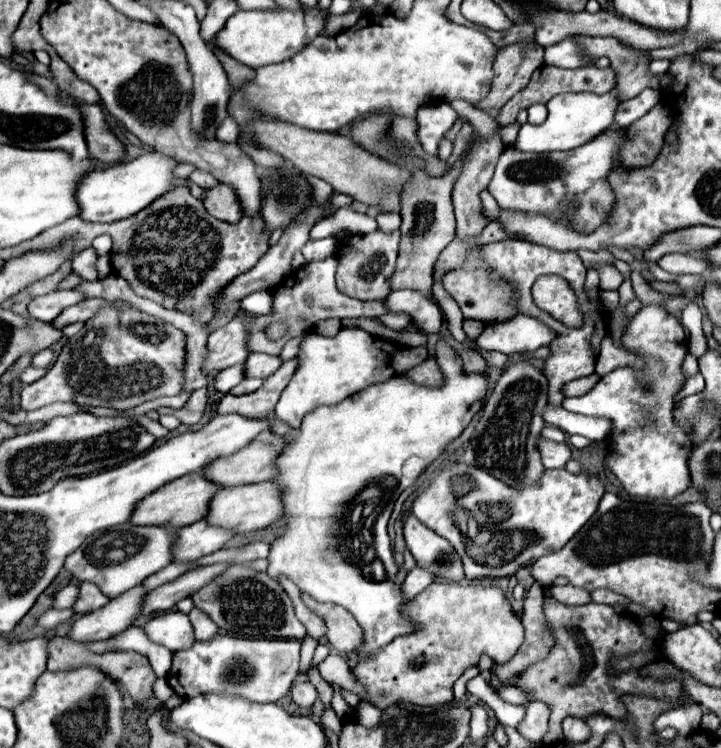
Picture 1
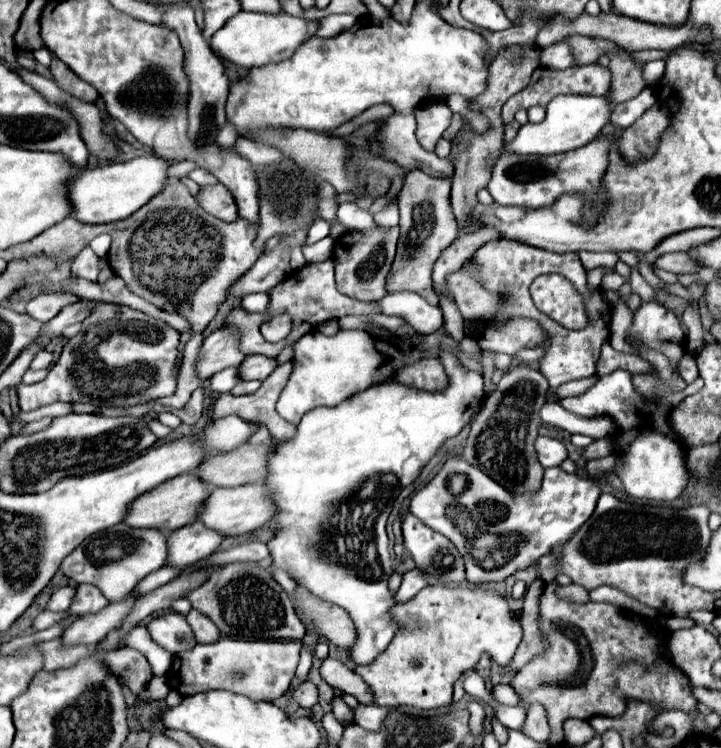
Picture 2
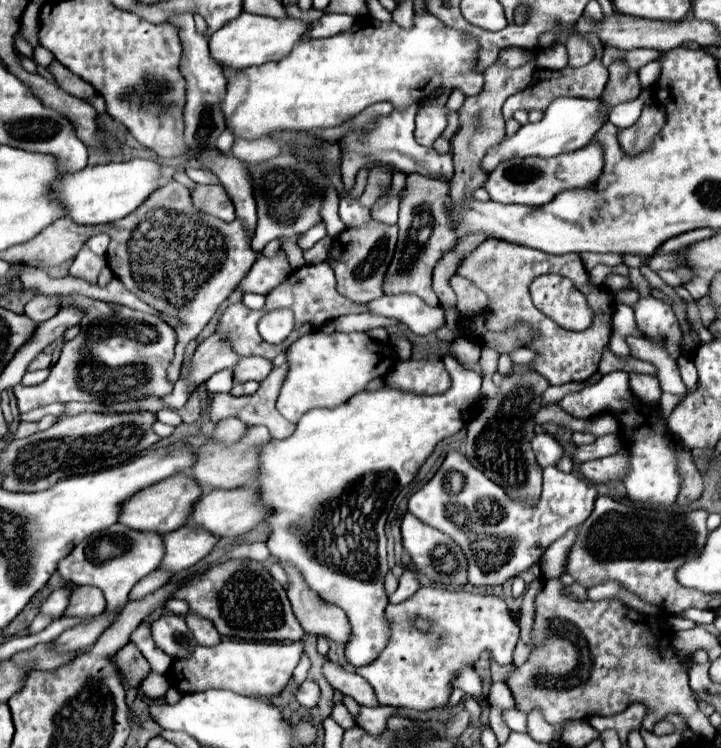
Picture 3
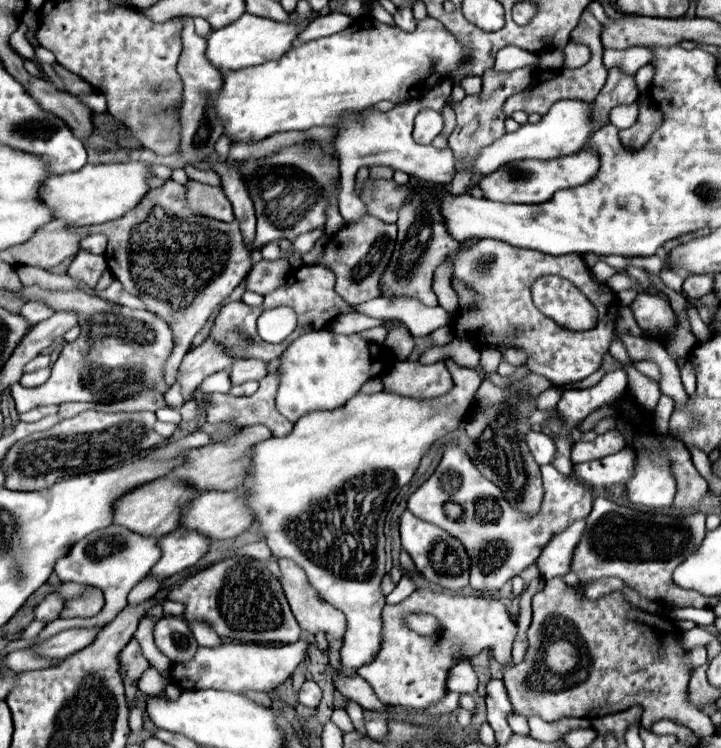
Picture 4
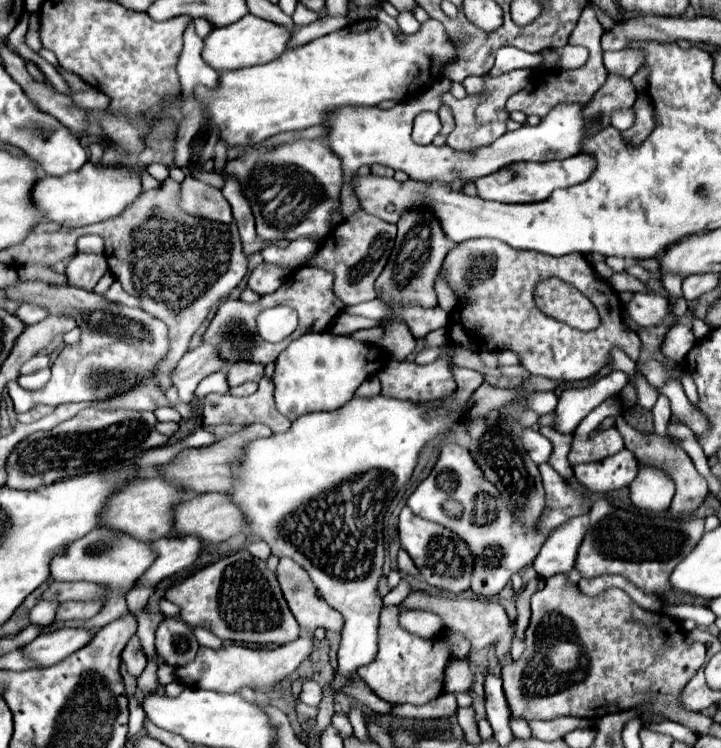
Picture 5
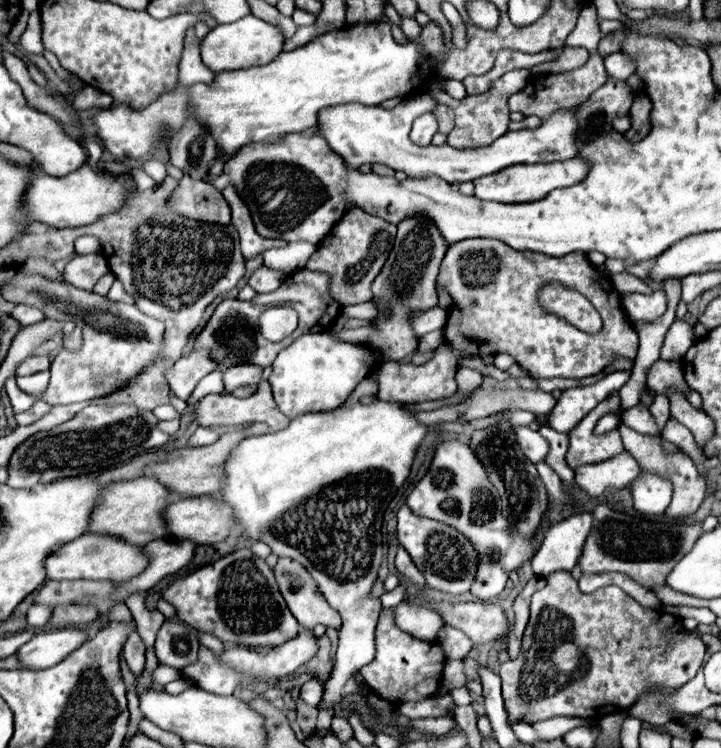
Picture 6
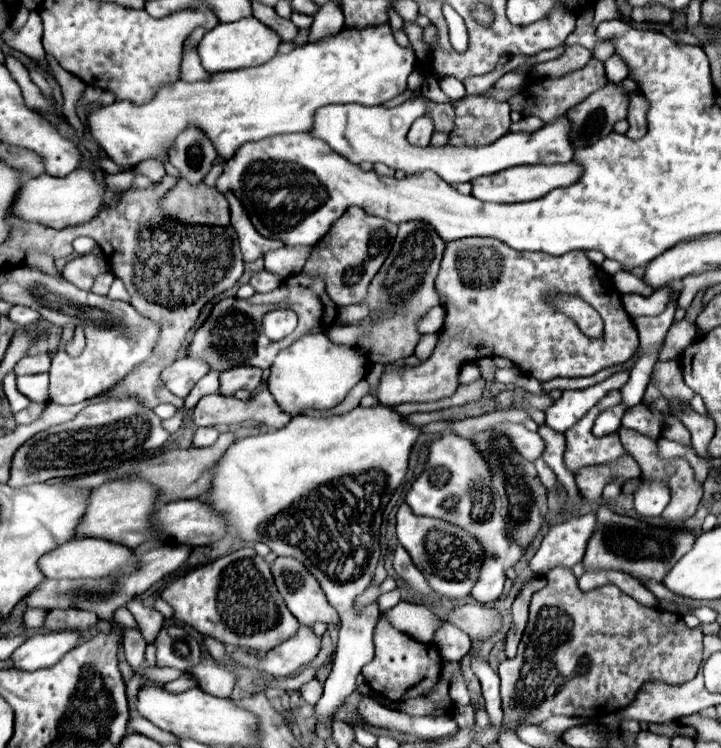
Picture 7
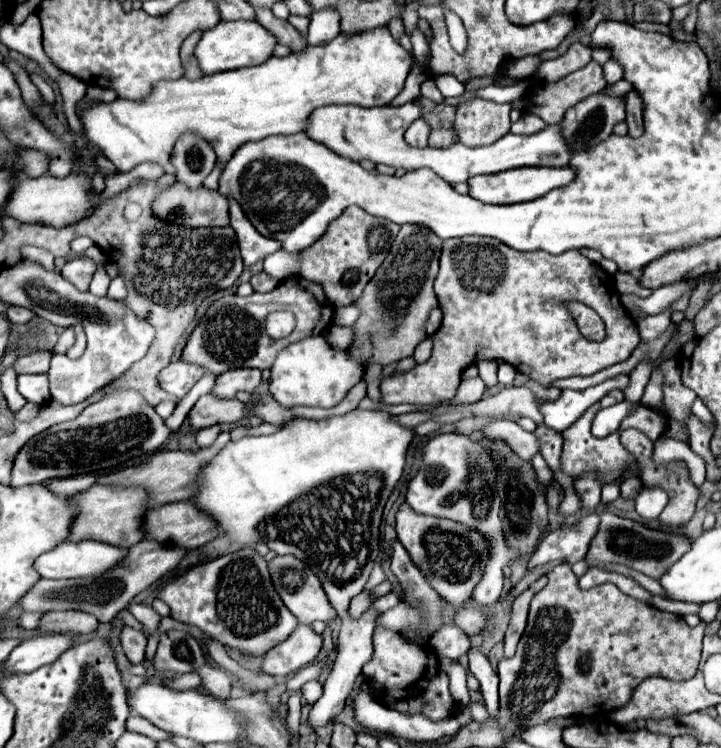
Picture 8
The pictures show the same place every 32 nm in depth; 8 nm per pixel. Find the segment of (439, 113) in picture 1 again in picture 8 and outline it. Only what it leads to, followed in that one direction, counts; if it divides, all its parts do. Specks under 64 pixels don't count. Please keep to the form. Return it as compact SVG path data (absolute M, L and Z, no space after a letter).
M418 118L418 120L414 120L414 122L410 124L410 128L408 128L408 132L404 134L404 138L406 138L406 142L408 142L410 146L424 148L424 146L428 144L428 132L430 132L430 126L428 126L422 118Z

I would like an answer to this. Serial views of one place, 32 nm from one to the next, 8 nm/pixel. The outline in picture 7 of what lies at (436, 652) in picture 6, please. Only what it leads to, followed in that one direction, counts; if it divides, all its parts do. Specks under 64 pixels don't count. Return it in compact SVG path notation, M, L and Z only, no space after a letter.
M380 618L378 626L374 630L374 646L376 646L376 654L374 654L372 662L368 662L362 668L362 676L366 678L368 686L374 692L386 696L392 702L404 702L408 698L424 696L440 676L442 658L440 658L438 650L430 644L412 640L404 632L392 628L384 618Z

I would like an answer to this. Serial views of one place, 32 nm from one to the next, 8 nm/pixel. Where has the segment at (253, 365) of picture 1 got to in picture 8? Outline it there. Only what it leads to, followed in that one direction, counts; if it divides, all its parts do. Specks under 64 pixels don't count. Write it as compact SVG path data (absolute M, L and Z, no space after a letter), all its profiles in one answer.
M240 368L240 370L232 370L232 372L224 372L216 378L216 384L212 388L212 396L222 398L222 400L230 400L236 398L236 394L240 390L248 390L254 392L260 384L262 372L256 368Z

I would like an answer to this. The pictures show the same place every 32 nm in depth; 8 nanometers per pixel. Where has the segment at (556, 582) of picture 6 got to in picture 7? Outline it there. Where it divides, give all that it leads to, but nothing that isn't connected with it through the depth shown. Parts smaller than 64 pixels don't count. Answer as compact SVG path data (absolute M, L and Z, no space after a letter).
M558 566L546 574L548 584L532 596L530 620L520 640L516 658L500 662L502 724L510 730L522 724L542 724L550 716L600 716L616 712L632 702L638 688L648 680L682 684L696 676L702 662L702 628L688 628L682 616L648 608L614 584L582 592L570 568Z

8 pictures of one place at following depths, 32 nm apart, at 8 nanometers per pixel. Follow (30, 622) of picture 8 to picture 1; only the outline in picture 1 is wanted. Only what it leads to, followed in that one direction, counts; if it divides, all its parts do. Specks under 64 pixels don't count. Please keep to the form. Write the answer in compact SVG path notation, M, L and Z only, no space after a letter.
M68 584L66 588L62 588L60 592L54 594L54 600L52 600L52 608L70 608L74 604L78 596L78 586L76 584Z

